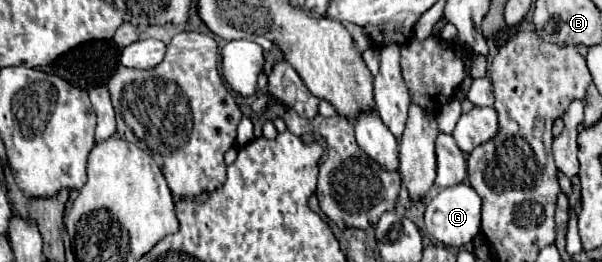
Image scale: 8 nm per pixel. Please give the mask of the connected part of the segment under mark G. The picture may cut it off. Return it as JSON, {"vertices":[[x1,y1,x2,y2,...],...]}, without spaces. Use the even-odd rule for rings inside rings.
{"vertices":[[457,184,441,190,425,210,425,226,431,236,447,246,463,246,471,242,481,228,481,198,469,184]]}

